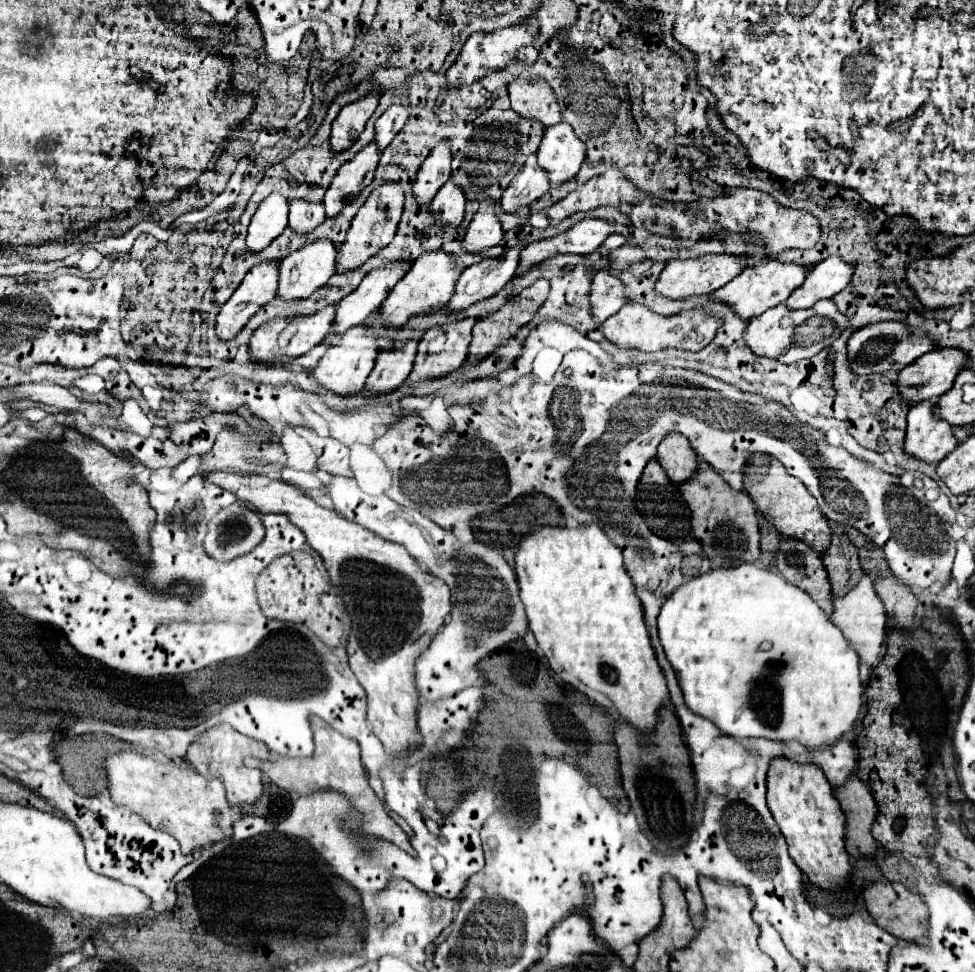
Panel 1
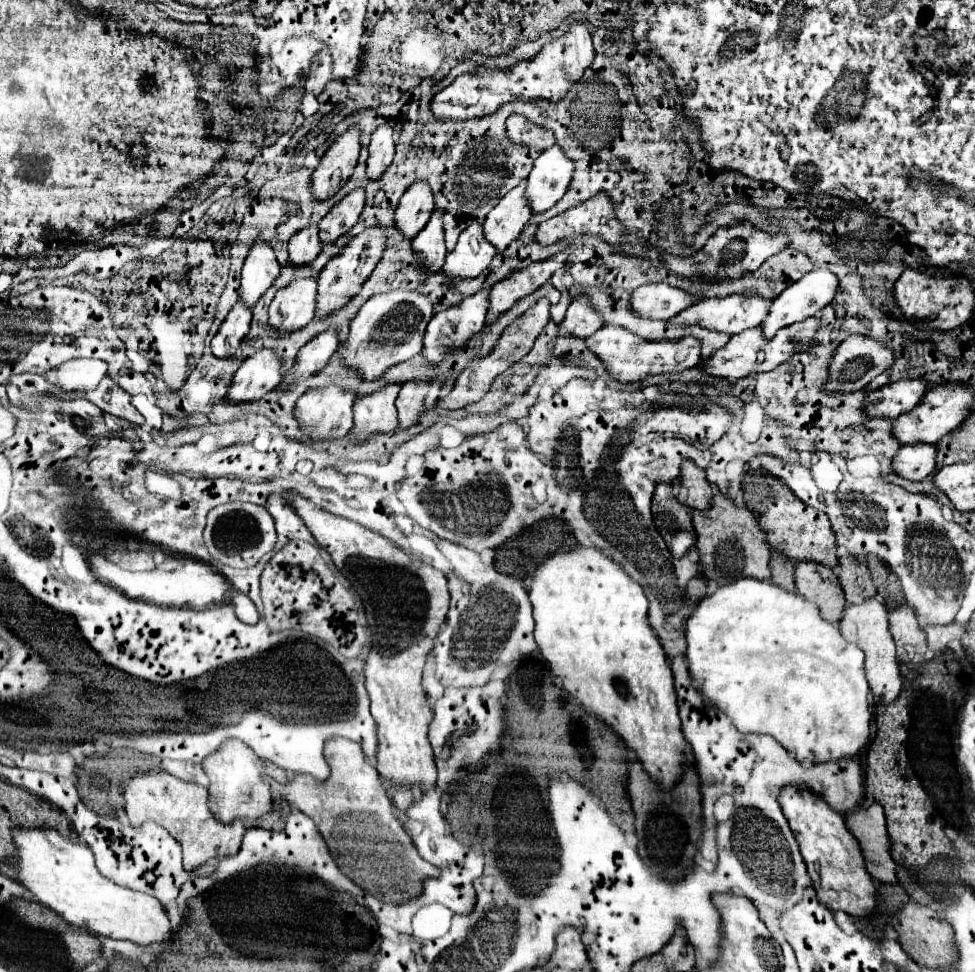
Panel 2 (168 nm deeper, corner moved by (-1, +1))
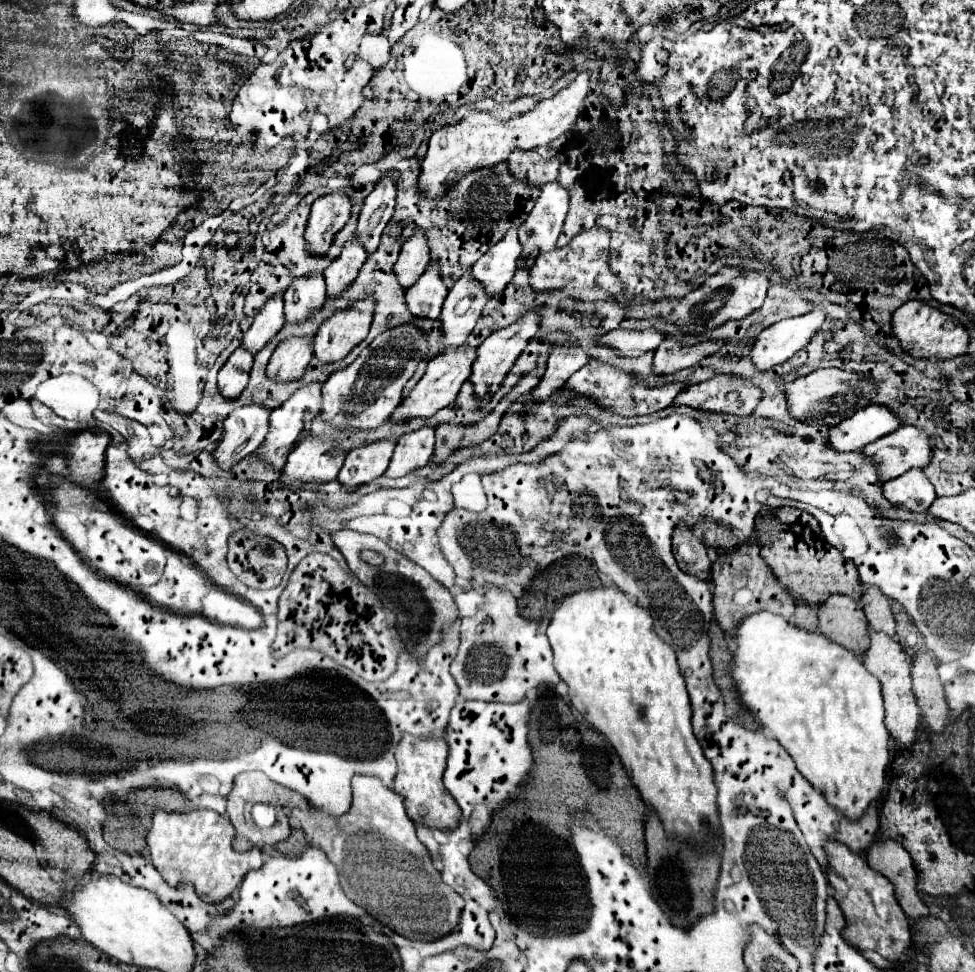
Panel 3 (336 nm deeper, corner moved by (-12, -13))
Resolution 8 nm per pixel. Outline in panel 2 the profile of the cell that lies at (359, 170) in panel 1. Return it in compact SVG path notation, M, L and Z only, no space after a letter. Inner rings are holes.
M356 190L350 192L338 206L334 206L334 210L330 210L330 214L326 214L326 218L322 218L322 222L318 224L318 236L322 244L334 244L340 236L348 234L350 228L358 222L360 214L364 208L364 190Z

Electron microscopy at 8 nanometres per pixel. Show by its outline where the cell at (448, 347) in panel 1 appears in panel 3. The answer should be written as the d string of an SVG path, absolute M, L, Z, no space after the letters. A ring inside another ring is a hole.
M423 426L421 430L403 434L397 442L395 454L385 474L391 478L397 478L425 466L433 456L433 446L435 446L433 438L435 438L435 428L431 426Z

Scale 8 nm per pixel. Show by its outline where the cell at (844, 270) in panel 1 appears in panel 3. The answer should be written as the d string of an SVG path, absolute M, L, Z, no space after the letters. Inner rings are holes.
M815 308L803 316L785 318L765 328L749 354L757 370L771 370L775 364L789 360L797 350L809 344L809 340L821 330L823 322L823 308Z

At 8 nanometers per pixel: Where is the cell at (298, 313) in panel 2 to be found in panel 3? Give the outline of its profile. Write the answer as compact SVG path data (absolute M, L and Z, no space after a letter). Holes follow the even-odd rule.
M289 336L279 342L269 364L269 376L277 380L297 380L313 358L313 340L305 336Z

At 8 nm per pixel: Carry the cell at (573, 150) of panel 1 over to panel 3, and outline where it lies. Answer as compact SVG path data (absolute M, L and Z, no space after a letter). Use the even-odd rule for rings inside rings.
M553 180L551 184L545 184L541 188L541 194L527 216L525 224L519 226L519 242L525 248L525 256L529 256L533 250L553 250L555 242L561 234L563 220L567 216L569 208L569 190L559 184L559 180Z

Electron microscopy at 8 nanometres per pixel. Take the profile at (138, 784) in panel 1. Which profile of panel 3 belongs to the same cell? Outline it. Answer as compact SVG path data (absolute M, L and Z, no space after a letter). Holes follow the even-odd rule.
M157 808L147 832L147 848L153 866L171 886L183 880L191 882L201 900L217 904L237 890L239 882L251 868L259 868L263 864L263 854L259 848L245 852L233 850L233 836L235 830L231 822L215 810L189 808L187 812L167 812Z

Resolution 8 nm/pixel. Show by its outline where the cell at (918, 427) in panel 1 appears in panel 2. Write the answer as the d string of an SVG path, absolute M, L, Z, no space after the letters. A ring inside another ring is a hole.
M930 444L900 446L892 460L892 470L910 482L920 482L934 472L936 452L936 446Z

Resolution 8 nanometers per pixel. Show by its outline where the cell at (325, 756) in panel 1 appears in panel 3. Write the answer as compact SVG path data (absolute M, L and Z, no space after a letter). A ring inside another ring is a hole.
M355 774L351 786L351 808L341 816L329 816L315 808L297 810L307 842L327 854L337 866L343 890L381 924L411 940L435 940L449 934L465 902L441 880L427 848L417 840L403 798L385 788L377 776Z

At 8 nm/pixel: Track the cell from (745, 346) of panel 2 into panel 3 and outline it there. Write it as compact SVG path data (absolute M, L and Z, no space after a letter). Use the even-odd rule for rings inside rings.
M717 374L701 384L693 384L689 386L687 390L683 390L675 400L673 404L679 406L691 406L691 408L701 408L701 410L707 410L707 412L723 412L723 414L735 414L735 416L747 416L755 410L755 406L759 404L763 396L763 390L753 386L749 380L745 378L737 378L735 374Z

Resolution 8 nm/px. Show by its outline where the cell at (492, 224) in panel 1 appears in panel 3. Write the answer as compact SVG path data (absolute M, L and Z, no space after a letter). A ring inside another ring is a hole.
M471 270L465 272L449 290L443 312L441 312L441 324L443 324L443 348L447 346L459 346L467 340L469 332L473 330L481 310L489 302L489 296L485 296L485 288L473 280Z

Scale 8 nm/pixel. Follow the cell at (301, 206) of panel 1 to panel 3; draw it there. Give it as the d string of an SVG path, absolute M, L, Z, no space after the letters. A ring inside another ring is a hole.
M323 272L313 276L299 276L285 290L285 320L297 322L313 314L325 302L325 278Z

